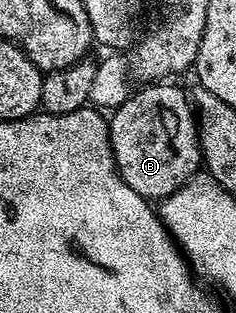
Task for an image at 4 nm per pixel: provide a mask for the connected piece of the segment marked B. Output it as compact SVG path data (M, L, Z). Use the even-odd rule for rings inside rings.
M157 81L152 85L142 86L145 87L142 91L134 90L129 98L122 101L108 116L111 149L117 171L123 181L127 181L131 189L135 189L135 193L150 201L160 201L175 193L198 174L203 163L201 145L197 141L199 120L195 108L190 96L184 95L179 88L172 87L171 84L169 81Z

